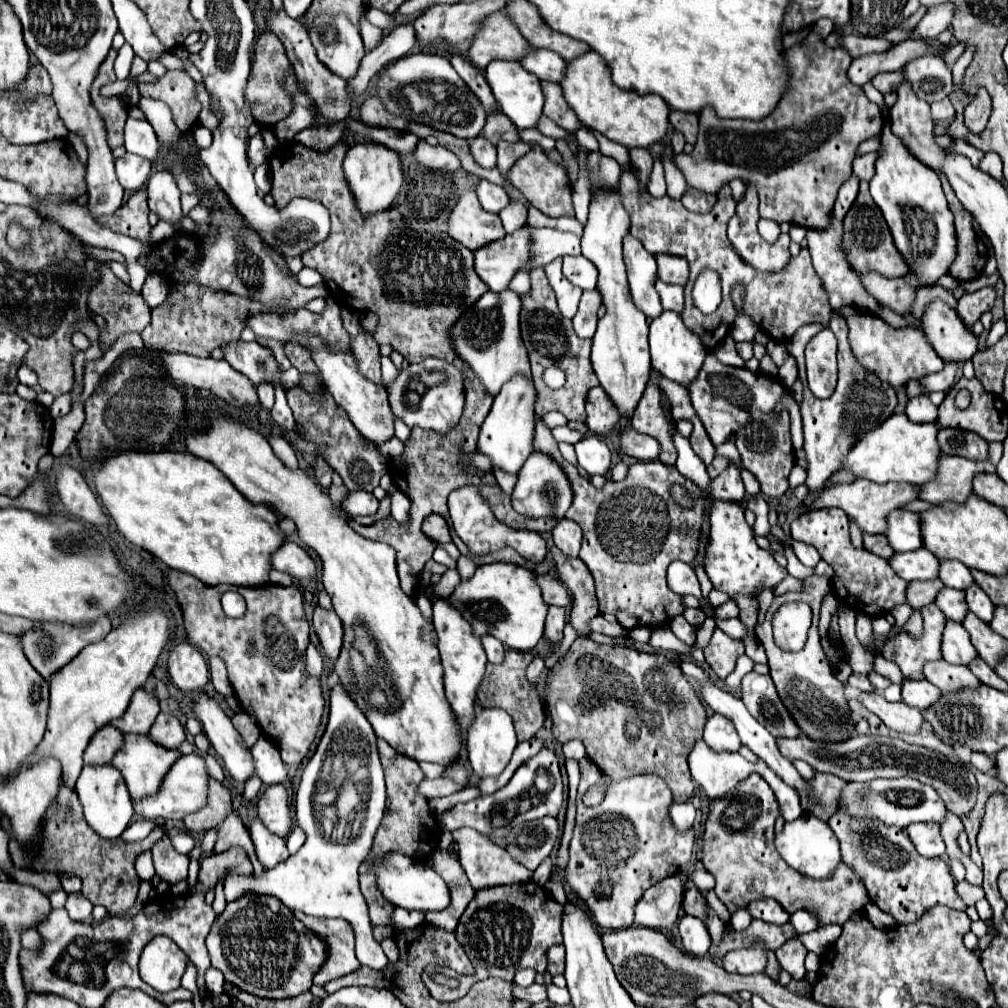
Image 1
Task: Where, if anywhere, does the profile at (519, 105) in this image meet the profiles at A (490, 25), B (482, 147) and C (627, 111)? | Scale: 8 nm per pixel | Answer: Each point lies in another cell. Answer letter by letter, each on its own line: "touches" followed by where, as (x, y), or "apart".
A: touches (498, 59)
B: apart
C: apart

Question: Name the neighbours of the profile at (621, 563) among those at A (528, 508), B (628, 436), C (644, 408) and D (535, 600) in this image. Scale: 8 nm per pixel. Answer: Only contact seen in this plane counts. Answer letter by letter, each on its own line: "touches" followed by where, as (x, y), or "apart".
A: touches (564, 474)
B: touches (648, 460)
C: touches (665, 464)
D: apart

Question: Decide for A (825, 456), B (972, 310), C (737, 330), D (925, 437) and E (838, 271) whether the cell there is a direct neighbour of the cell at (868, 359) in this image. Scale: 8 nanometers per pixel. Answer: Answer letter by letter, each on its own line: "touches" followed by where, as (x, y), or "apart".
A: touches (858, 361)
B: apart
C: apart
D: apart
E: touches (864, 311)

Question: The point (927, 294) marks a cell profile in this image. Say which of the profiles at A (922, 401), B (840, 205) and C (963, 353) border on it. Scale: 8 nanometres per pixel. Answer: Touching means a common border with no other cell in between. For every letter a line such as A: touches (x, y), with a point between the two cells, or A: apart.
A: apart
B: apart
C: touches (935, 300)

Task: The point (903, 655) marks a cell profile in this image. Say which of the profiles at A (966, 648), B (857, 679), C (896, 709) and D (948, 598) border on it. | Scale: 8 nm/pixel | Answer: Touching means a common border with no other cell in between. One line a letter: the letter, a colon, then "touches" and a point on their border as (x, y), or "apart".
A: touches (941, 639)
B: apart
C: apart
D: touches (940, 609)

